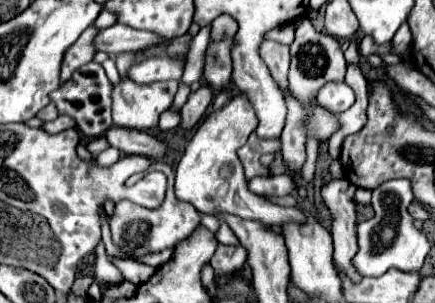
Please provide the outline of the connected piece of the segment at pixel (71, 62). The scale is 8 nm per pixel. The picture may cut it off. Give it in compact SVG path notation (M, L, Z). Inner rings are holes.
M85 29L79 37L79 41L75 41L75 45L71 45L71 49L67 49L67 53L63 55L63 63L61 63L61 81L67 81L73 71L77 71L81 65L93 61L95 55L95 47L91 45L93 37L95 37L97 29Z

